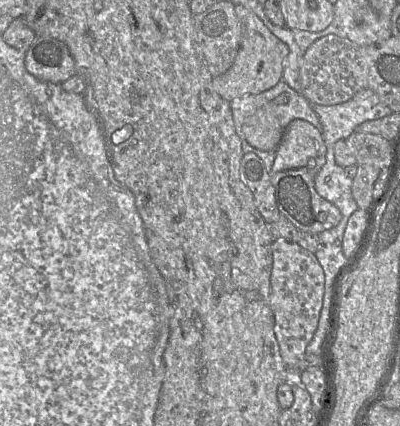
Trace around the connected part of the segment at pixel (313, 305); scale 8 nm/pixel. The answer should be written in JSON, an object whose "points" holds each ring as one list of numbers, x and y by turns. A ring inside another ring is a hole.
{"points":[[279,238,272,245,270,307,274,314,274,332,280,352,289,370,299,371,299,363,306,355,308,344,318,328,325,291,325,275,315,253,298,243]]}

